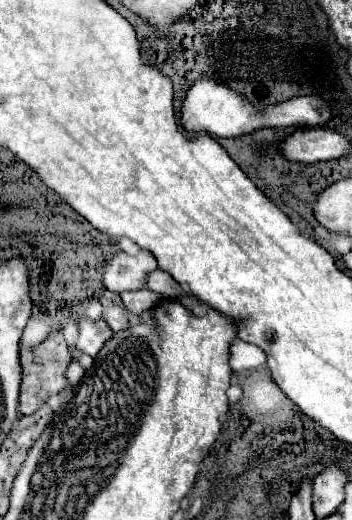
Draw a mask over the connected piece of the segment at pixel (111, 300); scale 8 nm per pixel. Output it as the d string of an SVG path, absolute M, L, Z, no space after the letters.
M103 292L101 296L101 304L105 308L105 322L109 324L109 328L113 332L121 332L125 328L129 328L129 312L121 302L121 296L115 292Z

